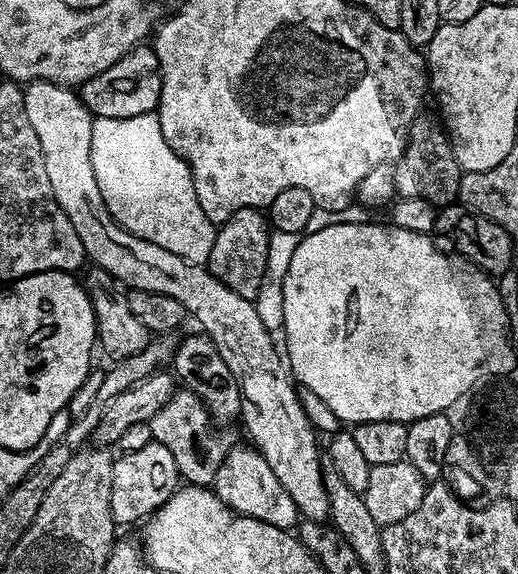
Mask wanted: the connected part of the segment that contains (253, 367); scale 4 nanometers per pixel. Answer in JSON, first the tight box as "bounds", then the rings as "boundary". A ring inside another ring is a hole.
{"bounds":[23,82,329,522],"boundary":[[[29,82],[23,87],[24,111],[26,120],[34,128],[34,136],[38,136],[38,144],[42,148],[42,164],[46,164],[46,176],[50,180],[50,188],[54,192],[54,200],[66,212],[70,224],[74,224],[74,232],[78,232],[78,240],[82,240],[85,255],[92,258],[97,267],[107,272],[111,278],[123,284],[128,290],[145,290],[146,292],[162,292],[166,296],[174,296],[178,304],[184,306],[189,315],[200,321],[199,329],[212,339],[218,348],[218,356],[226,360],[226,368],[234,372],[240,385],[240,416],[248,429],[251,445],[270,464],[274,476],[278,476],[278,484],[290,492],[290,500],[299,508],[301,515],[310,522],[323,522],[329,517],[328,493],[324,487],[325,467],[322,462],[322,446],[316,443],[318,431],[310,424],[306,412],[300,403],[300,396],[294,379],[282,357],[281,347],[274,339],[273,331],[262,324],[262,316],[257,303],[250,298],[238,296],[211,273],[207,265],[191,262],[174,252],[166,252],[166,248],[158,248],[145,238],[134,236],[126,228],[122,228],[114,220],[110,208],[106,208],[106,200],[102,200],[102,192],[98,188],[98,180],[94,176],[94,164],[90,160],[90,136],[94,116],[86,108],[79,93],[67,86],[59,86],[53,82]]]}

